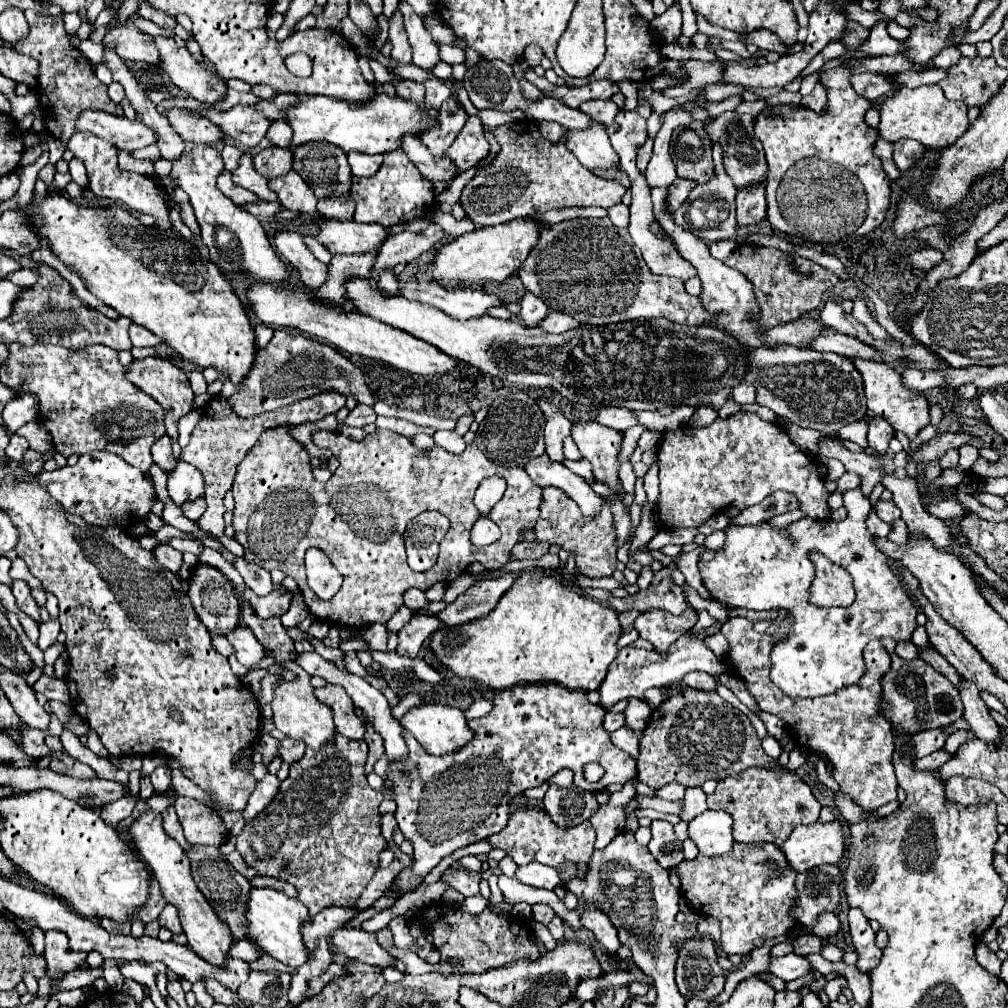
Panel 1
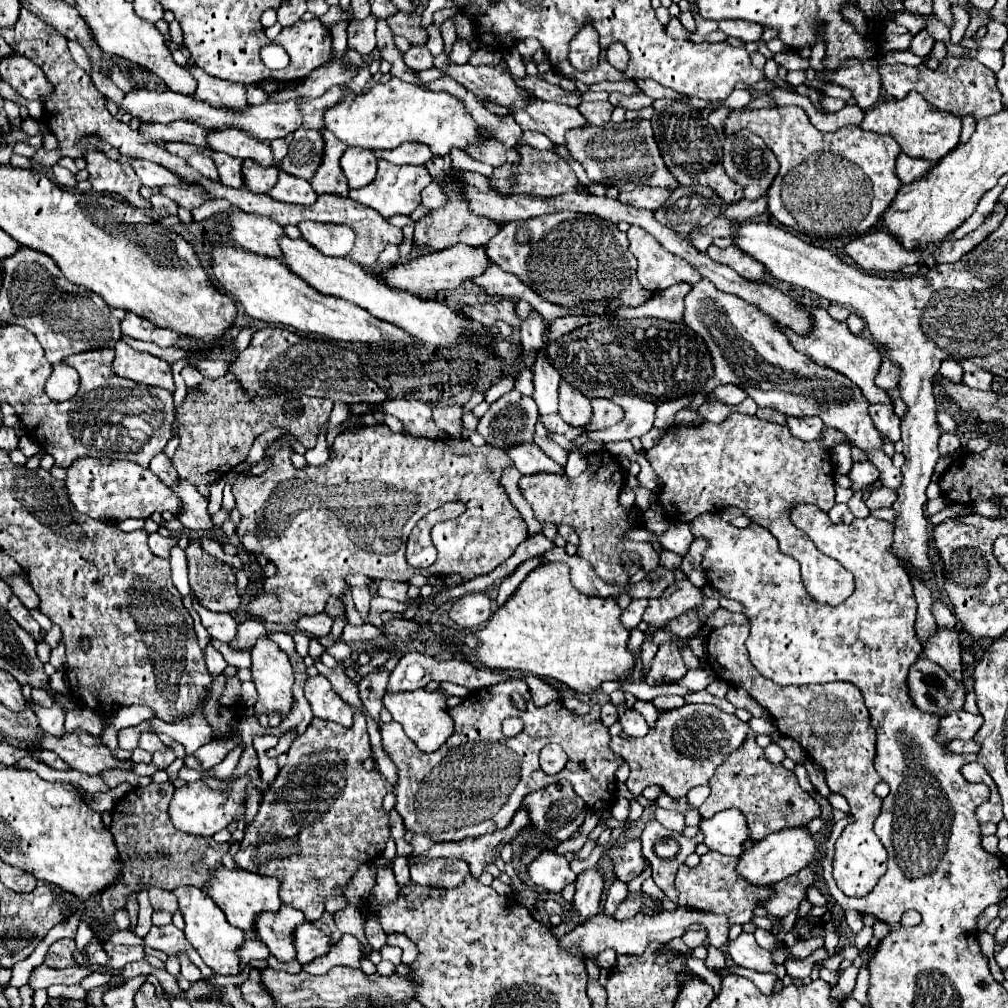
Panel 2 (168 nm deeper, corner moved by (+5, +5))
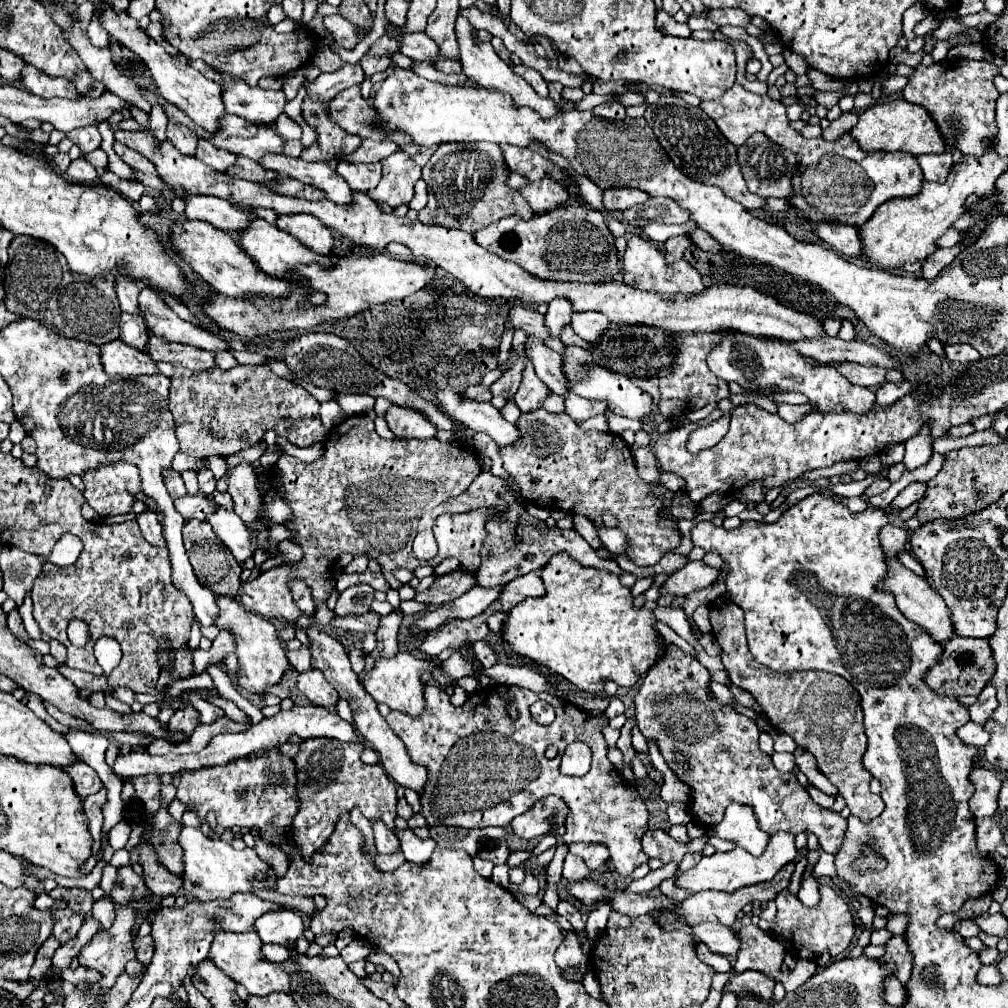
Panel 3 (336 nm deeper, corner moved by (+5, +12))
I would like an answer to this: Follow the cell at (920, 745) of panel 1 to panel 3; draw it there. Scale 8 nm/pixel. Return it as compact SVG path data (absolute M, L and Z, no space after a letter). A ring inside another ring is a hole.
M987 684L987 688L983 688L983 692L979 694L977 702L973 706L969 706L971 720L977 724L985 724L991 718L991 714L995 712L995 708L997 708L995 688L991 684Z

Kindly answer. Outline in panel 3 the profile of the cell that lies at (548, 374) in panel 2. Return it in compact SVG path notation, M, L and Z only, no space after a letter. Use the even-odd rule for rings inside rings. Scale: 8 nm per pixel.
M555 298L549 302L545 324L547 328L551 328L551 340L545 340L545 344L555 352L565 350L565 344L561 342L561 330L567 322L571 322L571 314L573 314L573 306L569 298Z

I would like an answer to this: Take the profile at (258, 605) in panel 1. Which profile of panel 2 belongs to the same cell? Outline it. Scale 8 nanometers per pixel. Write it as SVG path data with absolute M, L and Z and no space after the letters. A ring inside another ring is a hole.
M247 615L247 619L239 625L239 635L237 635L237 643L231 643L233 649L249 649L257 643L259 637L267 635L265 629L265 621L261 617L255 615Z

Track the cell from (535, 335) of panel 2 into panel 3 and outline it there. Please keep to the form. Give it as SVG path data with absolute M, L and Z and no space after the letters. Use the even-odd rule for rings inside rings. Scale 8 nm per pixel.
M533 370L533 380L525 378L521 382L517 394L513 396L513 402L521 412L529 412L529 410L541 408L541 400L545 400L547 394L549 394L549 388L535 376L535 370Z

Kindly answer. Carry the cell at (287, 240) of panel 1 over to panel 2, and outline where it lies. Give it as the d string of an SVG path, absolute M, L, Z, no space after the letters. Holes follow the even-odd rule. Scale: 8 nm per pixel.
M235 207L229 209L229 223L231 223L231 235L233 239L243 247L257 255L267 255L275 259L283 259L283 251L279 247L279 237L285 237L285 231L275 221L261 217L261 215L249 215Z

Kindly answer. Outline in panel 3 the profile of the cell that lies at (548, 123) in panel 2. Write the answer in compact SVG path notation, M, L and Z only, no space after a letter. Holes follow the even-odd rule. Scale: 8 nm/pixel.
M457 16L457 24L455 24L455 34L457 34L457 42L459 42L459 60L463 64L463 74L471 80L475 80L479 86L483 88L497 88L497 90L503 90L503 92L509 92L515 106L529 106L533 108L535 112L539 112L543 118L551 118L551 116L557 116L557 108L555 108L555 102L551 98L541 98L521 76L517 76L499 56L497 52L493 50L491 42L479 42L477 40L477 30L463 18L463 16Z

